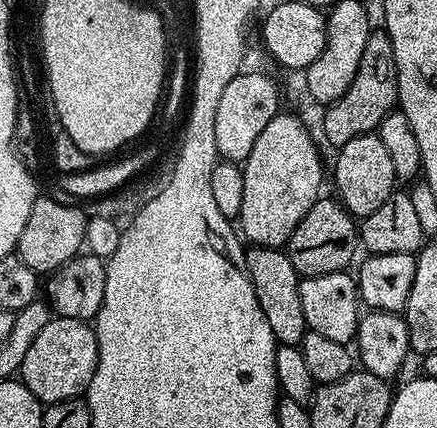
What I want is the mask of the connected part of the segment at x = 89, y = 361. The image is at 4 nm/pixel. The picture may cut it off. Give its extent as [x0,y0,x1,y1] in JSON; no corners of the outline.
[18,316,98,403]

